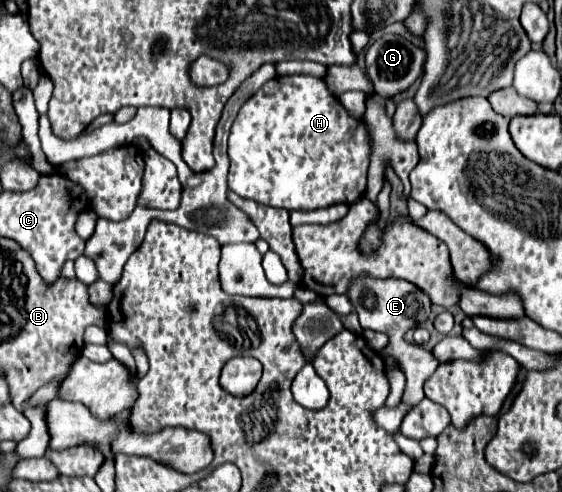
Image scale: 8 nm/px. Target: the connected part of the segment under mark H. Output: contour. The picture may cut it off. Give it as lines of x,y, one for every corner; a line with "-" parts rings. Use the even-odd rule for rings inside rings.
312,75
274,77
262,85
236,115
228,137
228,185
244,199
252,199
270,207
322,209
334,203
354,203
366,191
368,169
368,133
362,121
352,119
340,101
326,89
322,79

